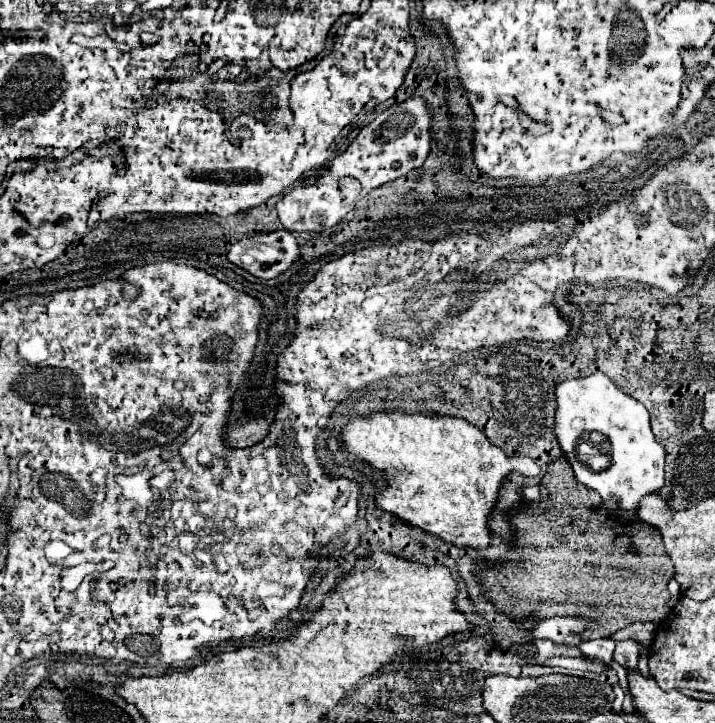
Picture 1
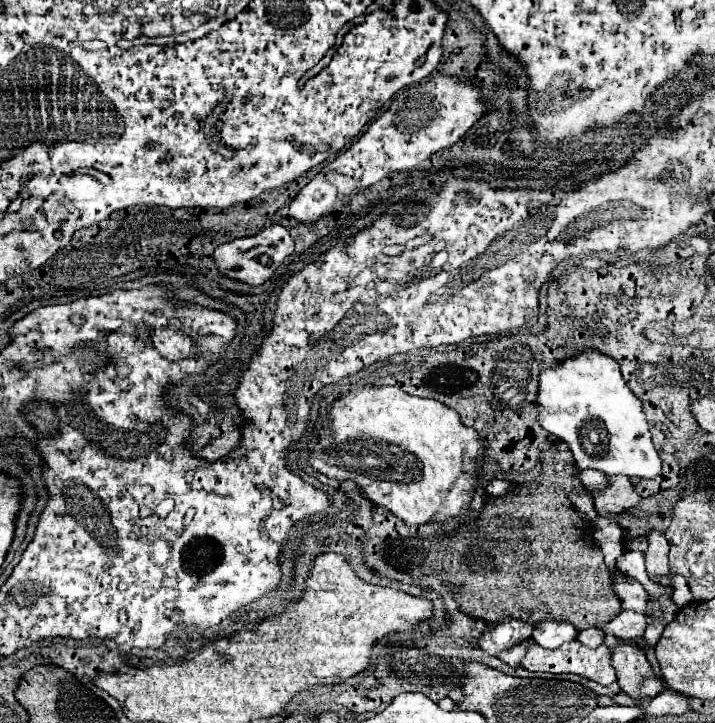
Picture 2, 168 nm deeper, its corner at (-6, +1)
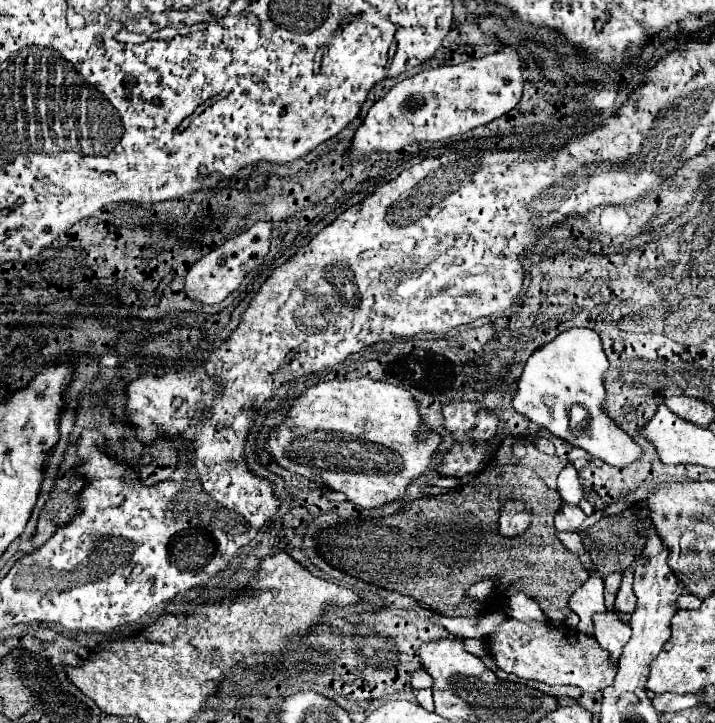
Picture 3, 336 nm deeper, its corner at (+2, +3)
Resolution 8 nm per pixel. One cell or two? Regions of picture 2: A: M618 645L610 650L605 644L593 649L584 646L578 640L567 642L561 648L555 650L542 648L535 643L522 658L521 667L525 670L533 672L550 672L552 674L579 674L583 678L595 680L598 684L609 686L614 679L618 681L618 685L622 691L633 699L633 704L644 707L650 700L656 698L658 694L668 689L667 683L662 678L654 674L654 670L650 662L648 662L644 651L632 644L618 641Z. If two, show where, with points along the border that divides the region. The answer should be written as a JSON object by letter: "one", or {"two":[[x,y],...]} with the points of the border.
{"A":{"two":[[611,650],[610,664],[615,678]]}}

